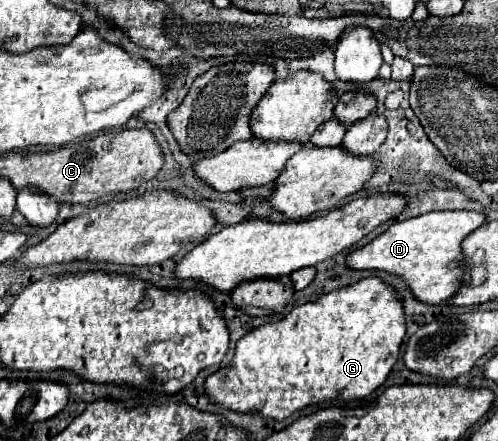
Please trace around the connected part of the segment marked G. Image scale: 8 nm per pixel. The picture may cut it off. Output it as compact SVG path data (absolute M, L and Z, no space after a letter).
M367 277L353 285L333 289L321 295L317 301L295 307L281 321L265 323L249 331L243 339L239 339L231 363L207 377L205 391L215 403L221 403L227 409L247 413L259 411L261 415L277 421L287 419L307 405L327 399L361 399L385 383L387 375L397 363L405 331L407 325L403 299L399 299L397 289L383 283L379 277Z

